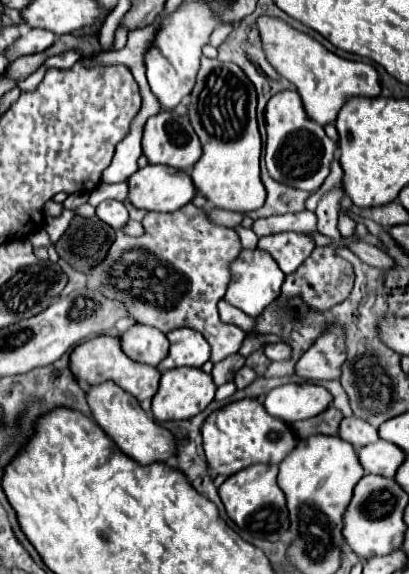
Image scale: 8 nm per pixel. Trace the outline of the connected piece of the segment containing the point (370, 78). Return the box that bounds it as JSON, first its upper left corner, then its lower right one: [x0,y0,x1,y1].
[256,16,380,126]

